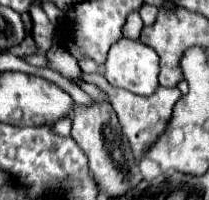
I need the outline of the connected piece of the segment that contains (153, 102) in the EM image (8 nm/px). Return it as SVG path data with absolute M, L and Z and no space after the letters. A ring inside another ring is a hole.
M82 73L81 77L87 83L93 83L99 85L111 99L111 105L113 109L117 111L117 117L119 117L119 123L121 123L121 129L123 133L129 137L129 143L131 143L131 149L135 153L135 157L141 161L143 159L143 153L147 149L149 143L153 143L161 131L165 131L167 127L167 121L171 117L171 111L173 111L173 105L177 103L177 99L181 97L179 89L167 89L167 87L157 87L157 91L149 97L141 97L141 95L133 95L131 91L125 91L125 89L115 89L115 87L109 87L109 83L105 81L105 77L102 74L87 74Z

